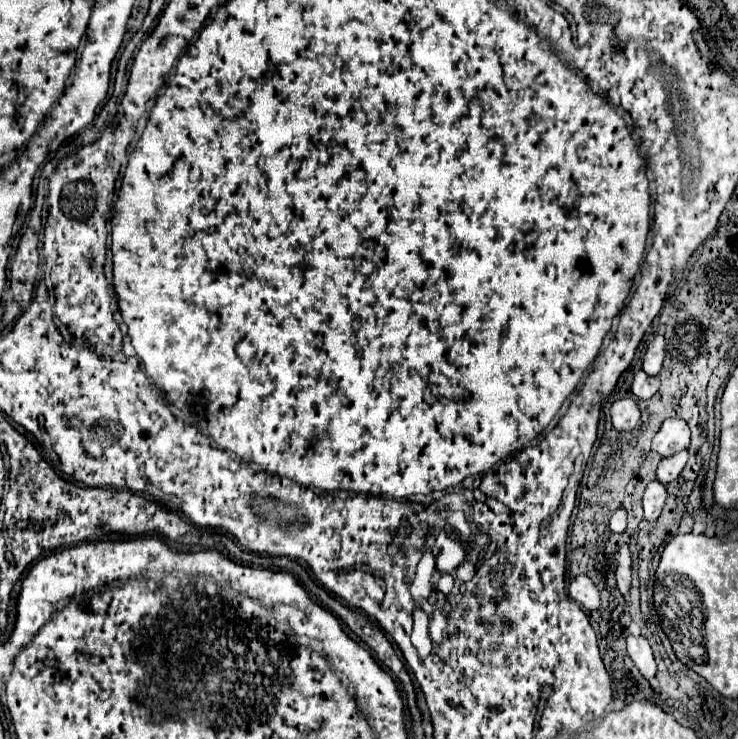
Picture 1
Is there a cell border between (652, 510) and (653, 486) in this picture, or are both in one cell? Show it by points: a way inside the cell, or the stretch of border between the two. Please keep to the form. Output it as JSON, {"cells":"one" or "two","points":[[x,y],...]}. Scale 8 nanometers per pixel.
{"cells":"one","points":[[650,498]]}

